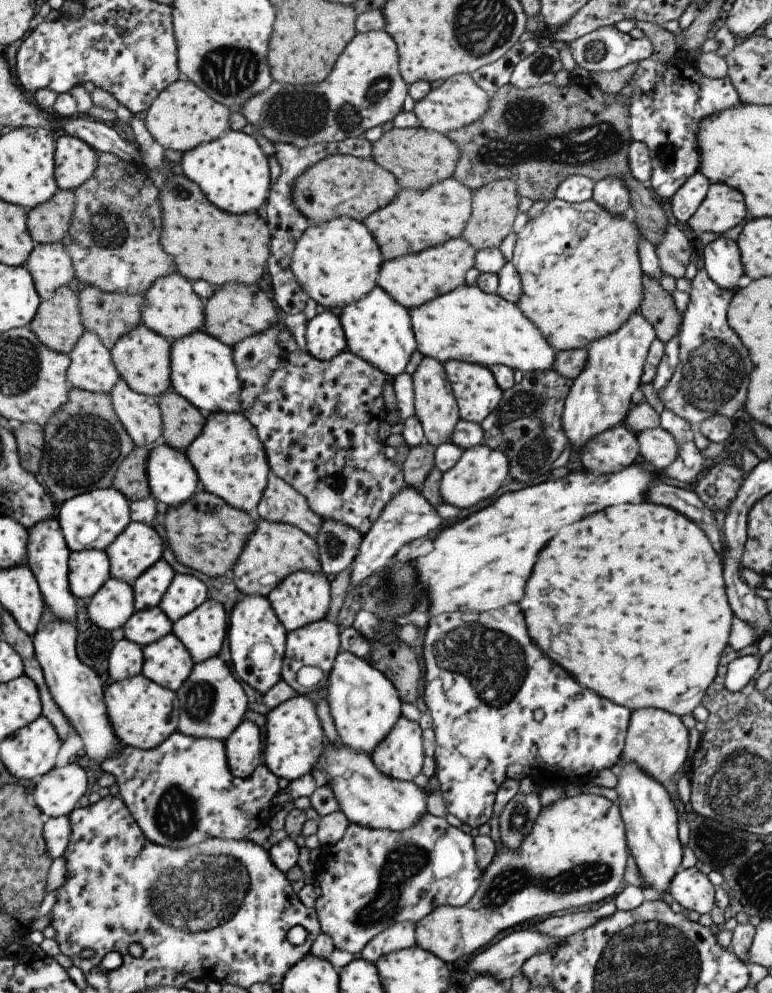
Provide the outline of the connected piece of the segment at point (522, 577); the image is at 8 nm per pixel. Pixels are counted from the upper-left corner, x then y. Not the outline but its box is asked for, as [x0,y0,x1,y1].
[413,466,655,617]

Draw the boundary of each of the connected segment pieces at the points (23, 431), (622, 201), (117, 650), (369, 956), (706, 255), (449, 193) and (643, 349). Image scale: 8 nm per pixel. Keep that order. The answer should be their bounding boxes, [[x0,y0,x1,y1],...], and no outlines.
[[13,423,44,476],[592,177,630,217],[107,639,143,681],[361,921,416,963],[702,238,743,290],[363,177,472,260],[560,310,655,452]]

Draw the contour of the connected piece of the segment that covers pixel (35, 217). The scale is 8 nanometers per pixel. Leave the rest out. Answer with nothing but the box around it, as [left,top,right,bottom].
[26,189,75,244]

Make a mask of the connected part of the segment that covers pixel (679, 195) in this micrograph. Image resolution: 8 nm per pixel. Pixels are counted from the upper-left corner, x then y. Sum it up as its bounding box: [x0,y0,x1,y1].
[670,171,709,222]

